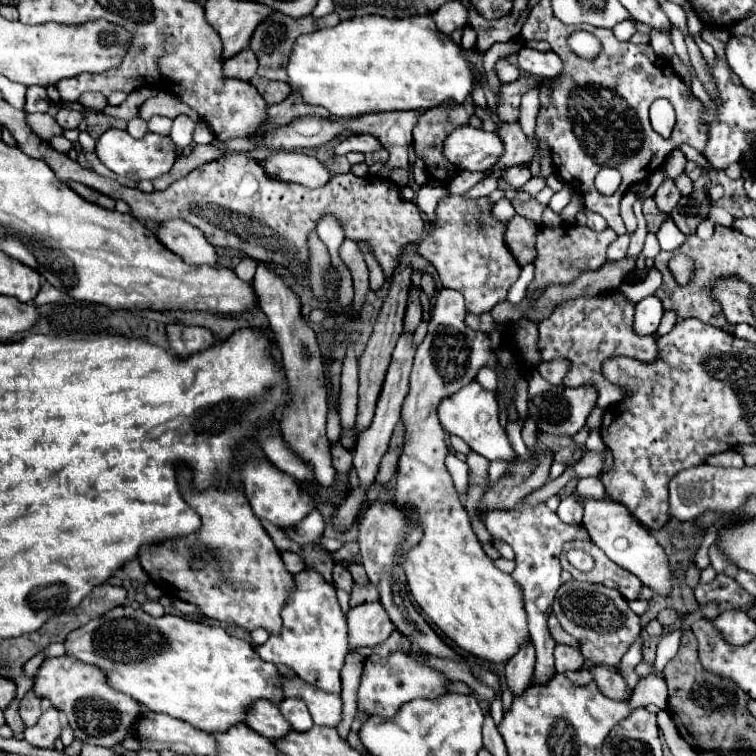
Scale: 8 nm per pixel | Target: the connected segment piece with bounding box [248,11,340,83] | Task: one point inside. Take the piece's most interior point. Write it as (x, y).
(272, 41)

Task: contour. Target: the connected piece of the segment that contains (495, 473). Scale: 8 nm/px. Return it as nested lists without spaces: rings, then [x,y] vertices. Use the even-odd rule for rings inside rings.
[[[498,461],[498,463],[490,463],[488,479],[490,479],[490,481],[496,481],[496,479],[504,477],[504,475],[508,473],[508,465],[510,465],[510,463],[502,463],[502,461]]]

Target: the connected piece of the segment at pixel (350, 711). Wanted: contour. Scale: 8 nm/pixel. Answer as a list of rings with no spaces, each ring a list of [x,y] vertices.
[[[348,653],[346,661],[344,661],[344,667],[340,671],[340,679],[342,679],[340,697],[342,697],[342,703],[344,703],[344,721],[340,723],[338,733],[344,739],[348,737],[352,717],[356,715],[356,689],[360,687],[362,665],[364,665],[364,659],[358,653]]]

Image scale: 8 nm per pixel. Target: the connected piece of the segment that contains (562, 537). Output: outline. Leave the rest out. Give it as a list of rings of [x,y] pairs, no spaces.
[[[522,501],[514,511],[486,513],[484,525],[492,537],[498,537],[498,539],[510,543],[514,553],[516,553],[516,569],[514,569],[512,577],[524,591],[530,635],[532,635],[532,643],[536,649],[536,667],[534,667],[532,683],[534,685],[548,685],[550,679],[556,675],[556,669],[554,669],[556,641],[552,639],[546,621],[548,621],[548,613],[552,609],[554,595],[556,595],[558,587],[562,585],[562,581],[560,581],[560,573],[562,573],[560,551],[562,551],[562,545],[566,541],[574,541],[574,539],[590,541],[590,537],[588,537],[586,529],[582,529],[582,525],[562,523],[560,517],[556,513],[552,513],[546,505],[528,507]]]

